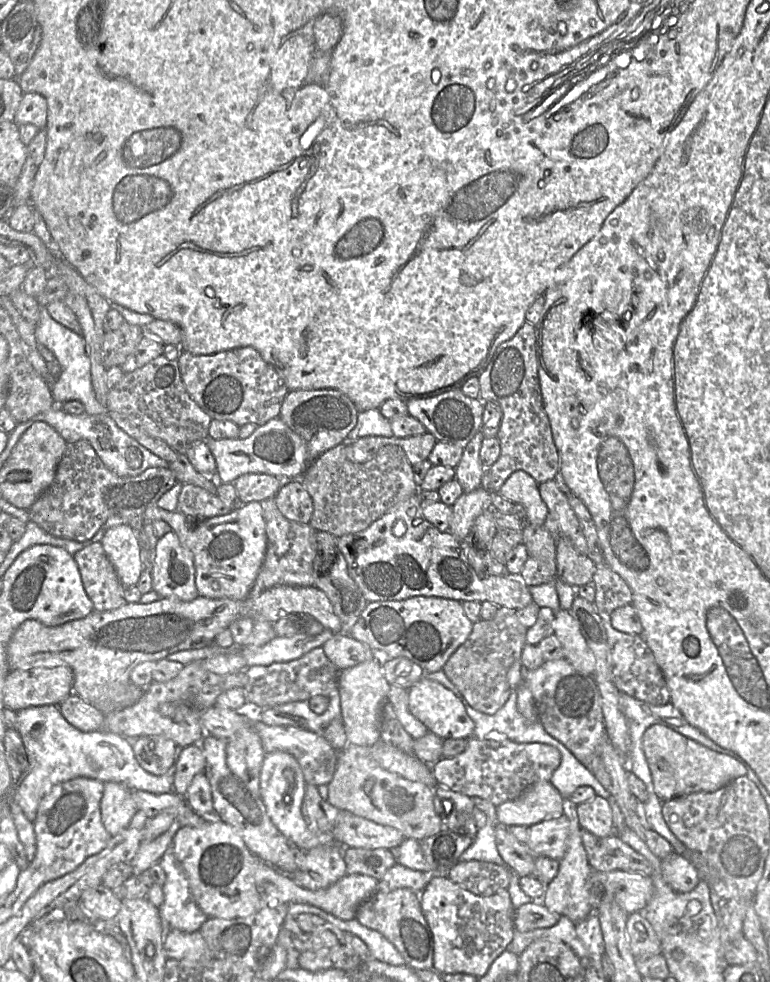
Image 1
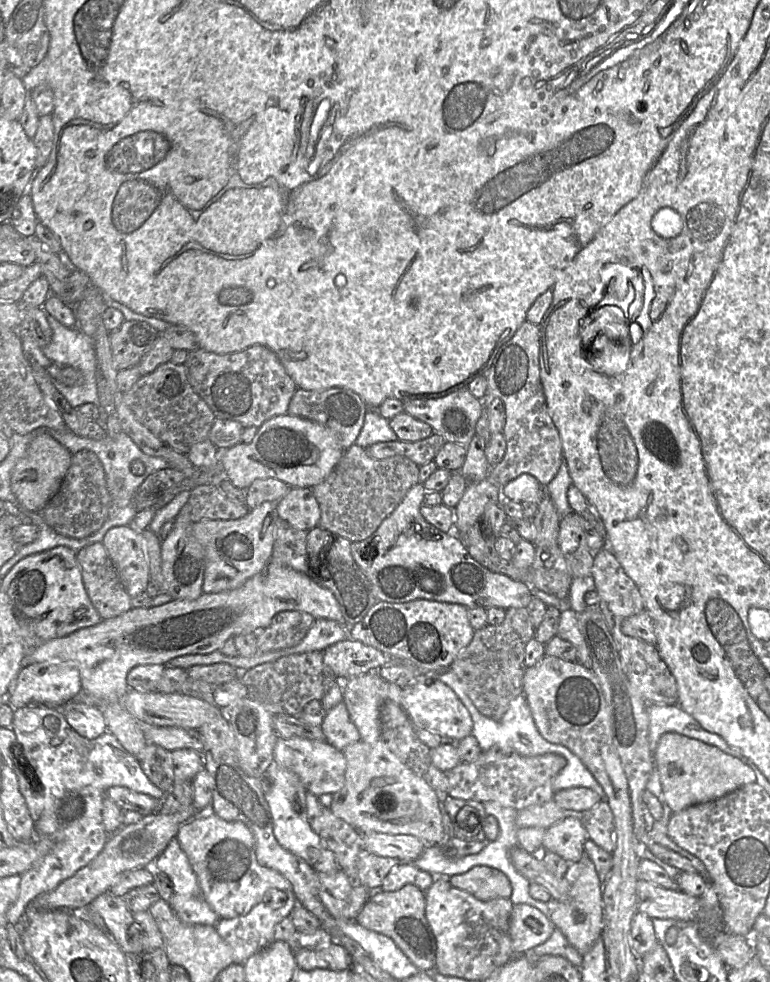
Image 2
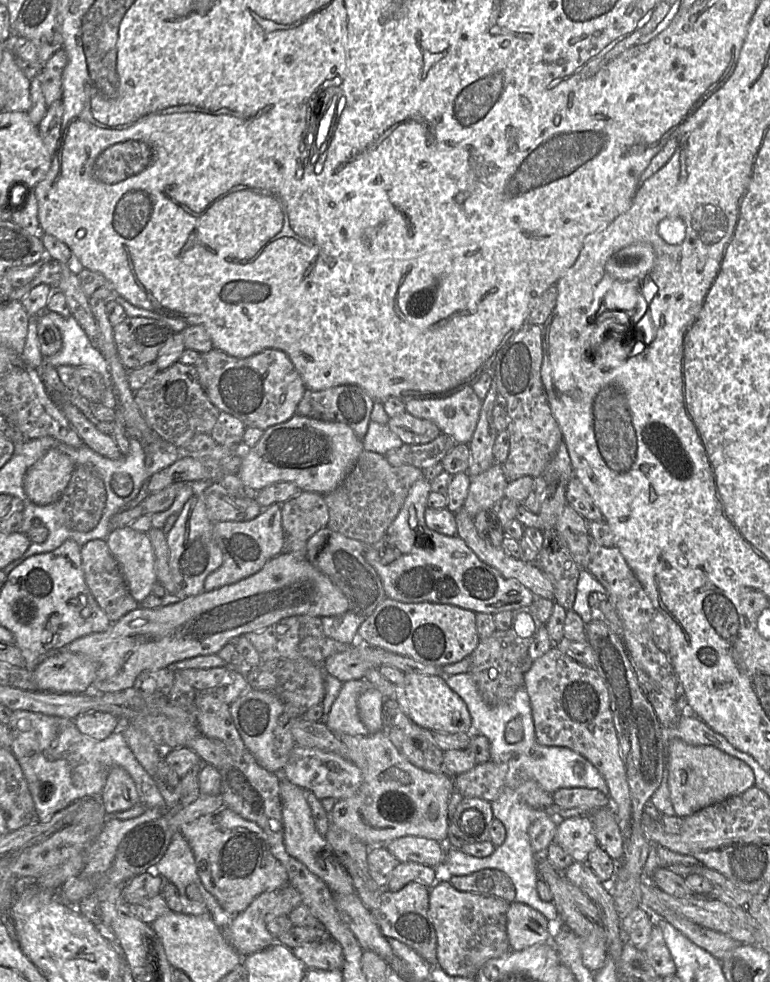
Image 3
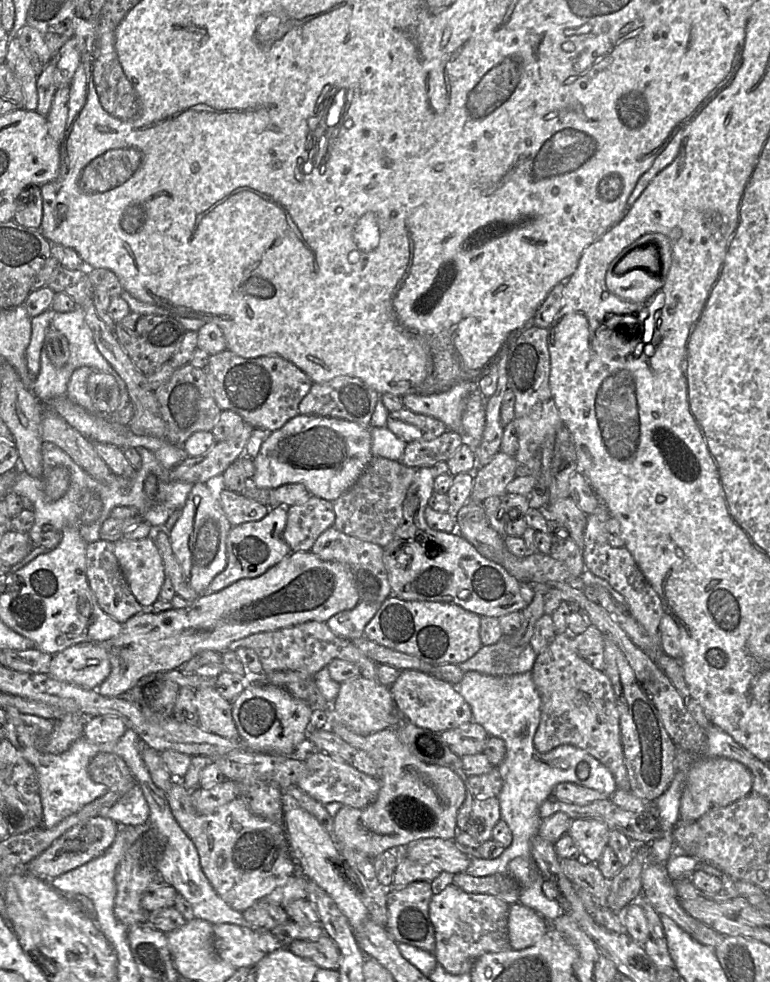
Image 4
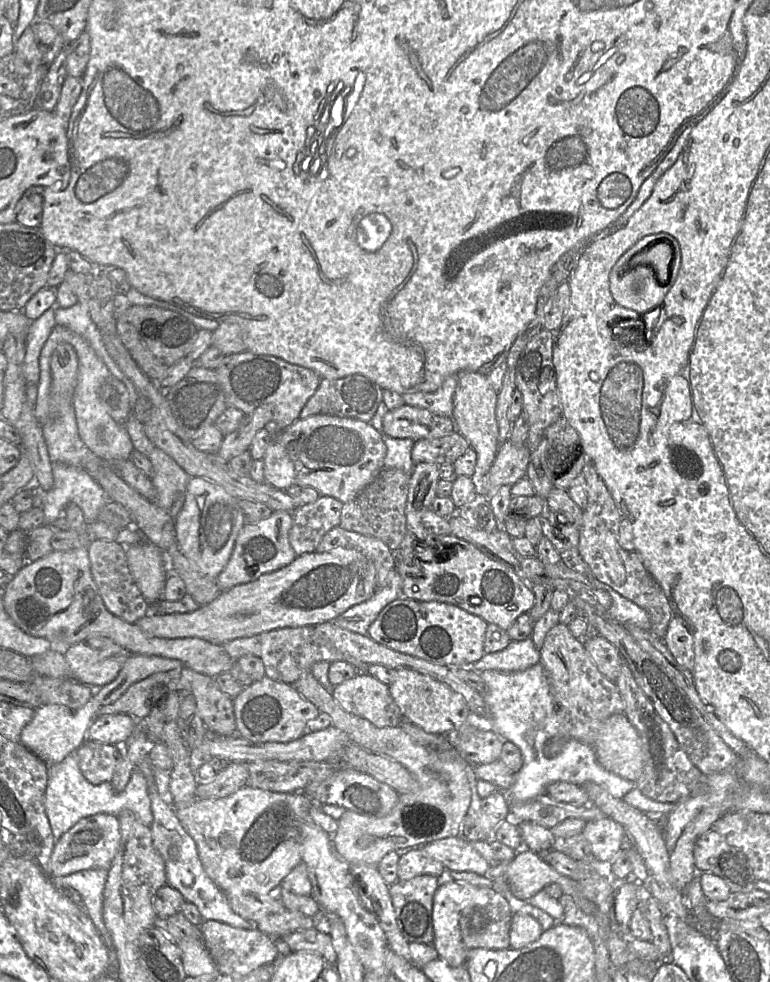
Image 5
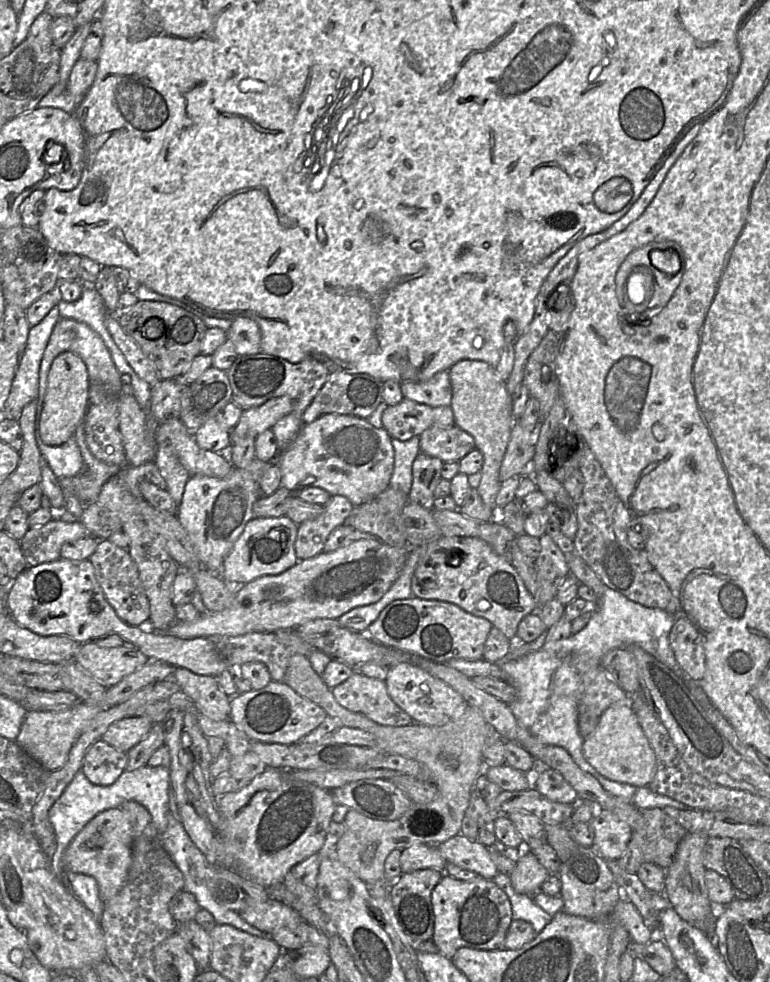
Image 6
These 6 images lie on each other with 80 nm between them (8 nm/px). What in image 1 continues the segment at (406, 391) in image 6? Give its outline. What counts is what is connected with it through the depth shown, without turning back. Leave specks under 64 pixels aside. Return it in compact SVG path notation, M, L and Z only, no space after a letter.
M460 388L428 398L413 398L406 401L408 414L419 420L426 431L437 441L465 448L482 425L484 403L479 398L470 398Z

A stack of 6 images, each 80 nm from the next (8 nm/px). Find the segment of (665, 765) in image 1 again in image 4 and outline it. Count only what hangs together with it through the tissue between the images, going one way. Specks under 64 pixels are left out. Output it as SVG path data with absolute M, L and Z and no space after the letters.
M706 755L698 757L688 770L686 784L680 798L681 822L697 822L709 810L727 806L747 796L752 791L752 783L752 773L738 761Z

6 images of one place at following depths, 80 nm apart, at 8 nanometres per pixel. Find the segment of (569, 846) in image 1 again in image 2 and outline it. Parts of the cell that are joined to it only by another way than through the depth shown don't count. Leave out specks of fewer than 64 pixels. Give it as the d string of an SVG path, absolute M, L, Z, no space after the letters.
M585 851L575 863L570 863L563 875L571 884L566 899L549 901L550 920L554 927L559 929L569 943L582 955L597 941L604 930L604 913L602 902L602 880L596 873L594 864Z

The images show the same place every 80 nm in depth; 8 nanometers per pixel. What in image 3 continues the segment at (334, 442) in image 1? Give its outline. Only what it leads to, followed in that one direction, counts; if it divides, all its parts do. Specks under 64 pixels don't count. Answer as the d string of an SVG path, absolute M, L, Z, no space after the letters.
M339 385L319 391L306 389L296 414L345 423L362 440L368 429L374 401L356 385Z

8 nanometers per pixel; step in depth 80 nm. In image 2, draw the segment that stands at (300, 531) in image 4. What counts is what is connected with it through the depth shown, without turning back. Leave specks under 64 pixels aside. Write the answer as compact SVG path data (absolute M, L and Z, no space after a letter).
M291 487L275 505L278 516L295 529L309 532L319 526L321 510L311 488Z

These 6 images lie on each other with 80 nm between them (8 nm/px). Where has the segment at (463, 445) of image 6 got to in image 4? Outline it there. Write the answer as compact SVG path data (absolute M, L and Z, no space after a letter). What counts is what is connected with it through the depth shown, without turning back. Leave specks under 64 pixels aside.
M446 431L433 440L414 440L407 443L399 462L415 469L431 468L438 462L446 462L464 441L464 434L454 431Z

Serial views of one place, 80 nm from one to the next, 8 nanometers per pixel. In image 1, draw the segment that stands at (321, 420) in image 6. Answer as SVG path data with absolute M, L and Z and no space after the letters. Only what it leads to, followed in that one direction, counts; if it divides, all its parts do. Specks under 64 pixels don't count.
M281 419L269 420L245 439L204 439L216 462L218 483L233 483L239 476L248 473L269 474L280 479L300 479L309 465L305 441L292 431Z

